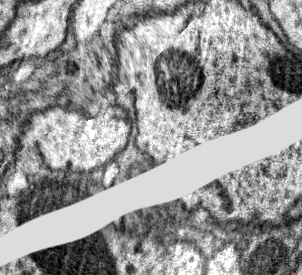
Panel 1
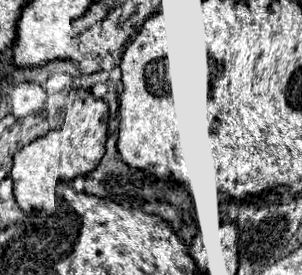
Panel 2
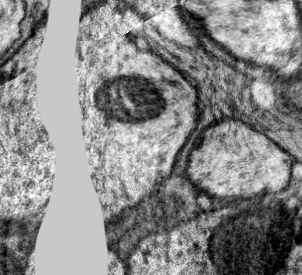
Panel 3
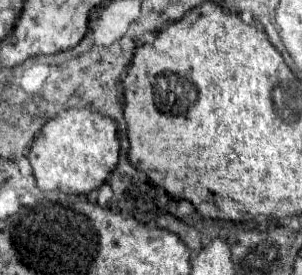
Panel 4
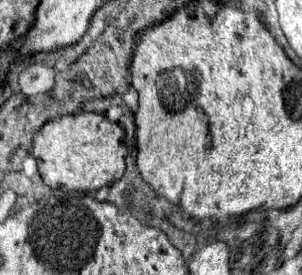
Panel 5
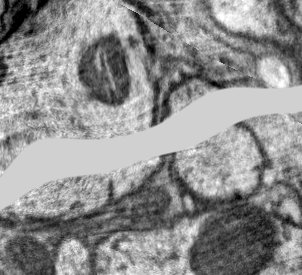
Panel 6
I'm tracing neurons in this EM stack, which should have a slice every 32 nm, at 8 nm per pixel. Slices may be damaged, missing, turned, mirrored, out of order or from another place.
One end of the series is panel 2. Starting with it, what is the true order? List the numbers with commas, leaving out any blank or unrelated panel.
2, 5, 6, 3, 4, 1

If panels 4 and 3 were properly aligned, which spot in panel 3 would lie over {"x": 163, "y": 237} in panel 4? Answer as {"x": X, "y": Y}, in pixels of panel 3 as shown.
{"x": 153, "y": 242}

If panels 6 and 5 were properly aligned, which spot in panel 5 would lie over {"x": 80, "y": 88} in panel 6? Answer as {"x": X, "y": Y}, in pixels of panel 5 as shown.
{"x": 202, "y": 101}

